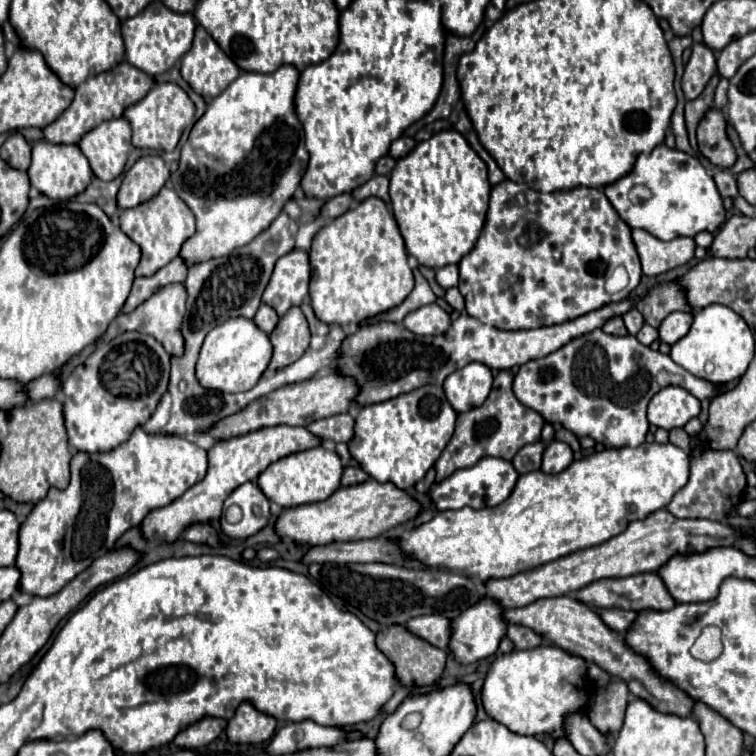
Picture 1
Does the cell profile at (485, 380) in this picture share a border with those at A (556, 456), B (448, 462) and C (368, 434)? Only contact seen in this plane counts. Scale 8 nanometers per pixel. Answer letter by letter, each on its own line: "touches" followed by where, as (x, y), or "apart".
A: apart
B: touches (483, 401)
C: touches (448, 400)

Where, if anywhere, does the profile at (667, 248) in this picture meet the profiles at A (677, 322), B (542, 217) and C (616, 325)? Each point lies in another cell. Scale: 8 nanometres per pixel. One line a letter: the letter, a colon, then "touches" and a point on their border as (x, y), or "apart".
A: apart
B: touches (636, 251)
C: apart

